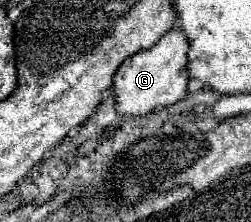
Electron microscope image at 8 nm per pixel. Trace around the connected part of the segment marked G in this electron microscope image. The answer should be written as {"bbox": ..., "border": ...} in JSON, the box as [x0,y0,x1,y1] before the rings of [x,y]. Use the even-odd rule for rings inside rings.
{"bbox":[113,28,189,116],"border":[[[171,28],[155,46],[129,56],[117,70],[113,82],[117,96],[117,112],[127,116],[145,116],[157,106],[171,106],[183,100],[189,84],[187,52],[189,40],[185,40],[185,34],[179,28]]]}

